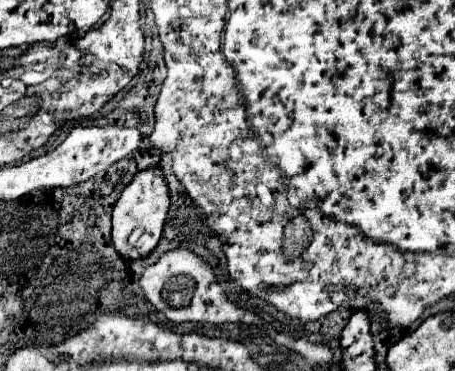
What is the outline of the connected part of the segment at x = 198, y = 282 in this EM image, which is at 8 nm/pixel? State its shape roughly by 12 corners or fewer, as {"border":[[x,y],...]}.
{"border":[[188,249],[146,267],[144,297],[172,323],[250,323]]}

